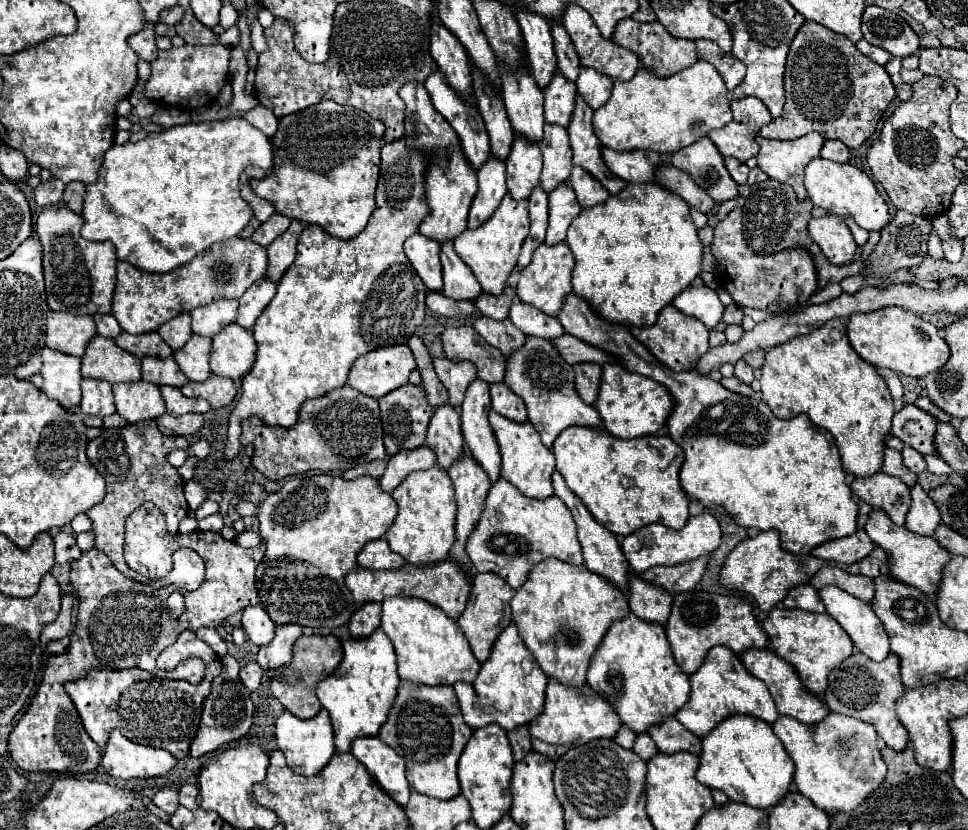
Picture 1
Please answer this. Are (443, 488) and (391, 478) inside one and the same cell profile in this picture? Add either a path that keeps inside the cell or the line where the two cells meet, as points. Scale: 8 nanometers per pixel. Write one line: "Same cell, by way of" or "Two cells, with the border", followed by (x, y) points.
Two cells, with the border (391, 492), (409, 473), (430, 469), (436, 462)

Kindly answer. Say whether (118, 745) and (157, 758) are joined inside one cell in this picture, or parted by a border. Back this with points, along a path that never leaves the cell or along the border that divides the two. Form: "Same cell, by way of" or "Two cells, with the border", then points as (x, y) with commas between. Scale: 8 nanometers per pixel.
Same cell, by way of (138, 754)

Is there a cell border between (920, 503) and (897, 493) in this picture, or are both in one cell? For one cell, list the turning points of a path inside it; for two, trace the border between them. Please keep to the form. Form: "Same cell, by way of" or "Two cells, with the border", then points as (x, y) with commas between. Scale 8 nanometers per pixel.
Two cells, with the border (904, 526), (907, 513), (909, 512), (909, 507), (911, 506), (910, 488)

